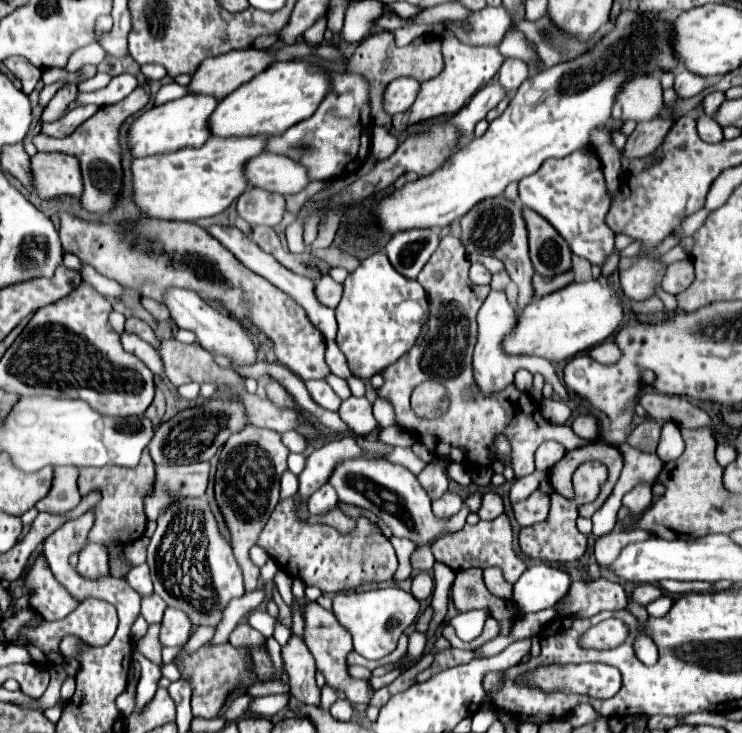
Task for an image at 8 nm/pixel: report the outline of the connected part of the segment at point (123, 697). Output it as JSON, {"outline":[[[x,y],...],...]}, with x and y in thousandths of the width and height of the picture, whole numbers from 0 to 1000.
{"outline":[[[171,939],[166,947],[160,947],[160,955],[158,955],[158,966],[166,971],[166,974],[177,974],[179,966],[182,966],[182,939]]]}

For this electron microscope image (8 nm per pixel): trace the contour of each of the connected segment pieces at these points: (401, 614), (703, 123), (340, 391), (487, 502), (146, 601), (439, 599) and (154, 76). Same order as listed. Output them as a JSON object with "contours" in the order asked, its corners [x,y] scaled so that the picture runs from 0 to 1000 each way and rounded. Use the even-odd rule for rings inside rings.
{"contours":[[[[535,799],[505,802],[495,808],[457,808],[449,813],[449,838],[457,851],[470,859],[476,870],[476,887],[495,900],[511,900],[535,884],[538,868],[565,838],[565,821],[554,808]]],[[[947,139],[939,142],[939,183],[953,195],[969,195],[976,191],[974,177],[964,169],[947,150]]],[[[441,510],[441,513],[438,513],[438,521],[446,527],[451,538],[454,538],[461,546],[473,540],[468,520],[462,518],[462,516],[457,516],[457,513],[451,513],[451,510]]],[[[654,671],[651,677],[651,688],[643,698],[648,704],[648,709],[667,709],[670,704],[678,701],[678,682],[673,674],[667,671]]],[[[204,810],[204,813],[193,813],[193,821],[190,821],[190,838],[193,843],[206,851],[206,849],[217,849],[220,843],[220,835],[222,835],[225,824],[217,819],[214,810]]],[[[586,767],[584,772],[584,791],[586,791],[586,805],[584,805],[584,819],[581,827],[586,829],[586,840],[584,849],[575,859],[575,868],[584,870],[589,862],[589,854],[600,846],[602,838],[602,813],[605,813],[605,802],[613,791],[613,780],[608,780],[608,775],[602,775],[602,769],[597,767]]],[[[195,87],[195,90],[190,90],[190,101],[193,101],[198,109],[217,109],[225,98],[222,98],[222,93],[214,90],[214,87]]]]}

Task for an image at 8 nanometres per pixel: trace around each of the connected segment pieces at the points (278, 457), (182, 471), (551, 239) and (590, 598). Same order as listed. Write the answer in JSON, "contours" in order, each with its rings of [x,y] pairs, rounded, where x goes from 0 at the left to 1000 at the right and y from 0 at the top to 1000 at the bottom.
{"contours":[[[[336,581],[317,589],[298,614],[292,647],[290,647],[290,682],[311,723],[314,756],[330,786],[330,805],[344,805],[349,791],[349,775],[336,761],[336,748],[346,739],[349,726],[360,715],[368,693],[376,685],[376,652],[387,641],[389,614],[379,606],[376,589]]],[[[265,630],[252,636],[212,636],[206,668],[195,682],[198,707],[212,709],[225,688],[241,677],[274,677],[279,660],[282,630]]],[[[705,284],[713,314],[713,349],[718,366],[729,377],[753,377],[770,368],[767,333],[748,317],[748,311],[724,289]]],[[[780,791],[770,797],[770,827],[759,835],[759,840],[791,843],[810,832],[840,832],[842,827],[845,816],[837,797],[823,791]]]]}

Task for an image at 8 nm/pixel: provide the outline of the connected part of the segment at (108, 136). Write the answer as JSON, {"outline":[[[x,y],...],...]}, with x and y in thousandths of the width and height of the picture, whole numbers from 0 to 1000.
{"outline":[[[185,117],[177,126],[177,131],[166,134],[163,139],[155,139],[150,145],[136,145],[131,150],[131,156],[123,158],[120,164],[115,164],[109,172],[104,172],[98,183],[93,183],[88,188],[71,188],[63,183],[50,183],[44,188],[44,196],[53,207],[85,207],[85,210],[96,210],[106,218],[109,240],[112,240],[109,276],[120,289],[142,295],[144,286],[152,281],[152,273],[163,256],[163,237],[166,237],[163,224],[160,224],[163,205],[160,205],[160,194],[158,194],[160,172],[168,166],[171,158],[190,150],[198,139],[201,139],[201,131],[195,128],[195,123],[190,117]]]}

